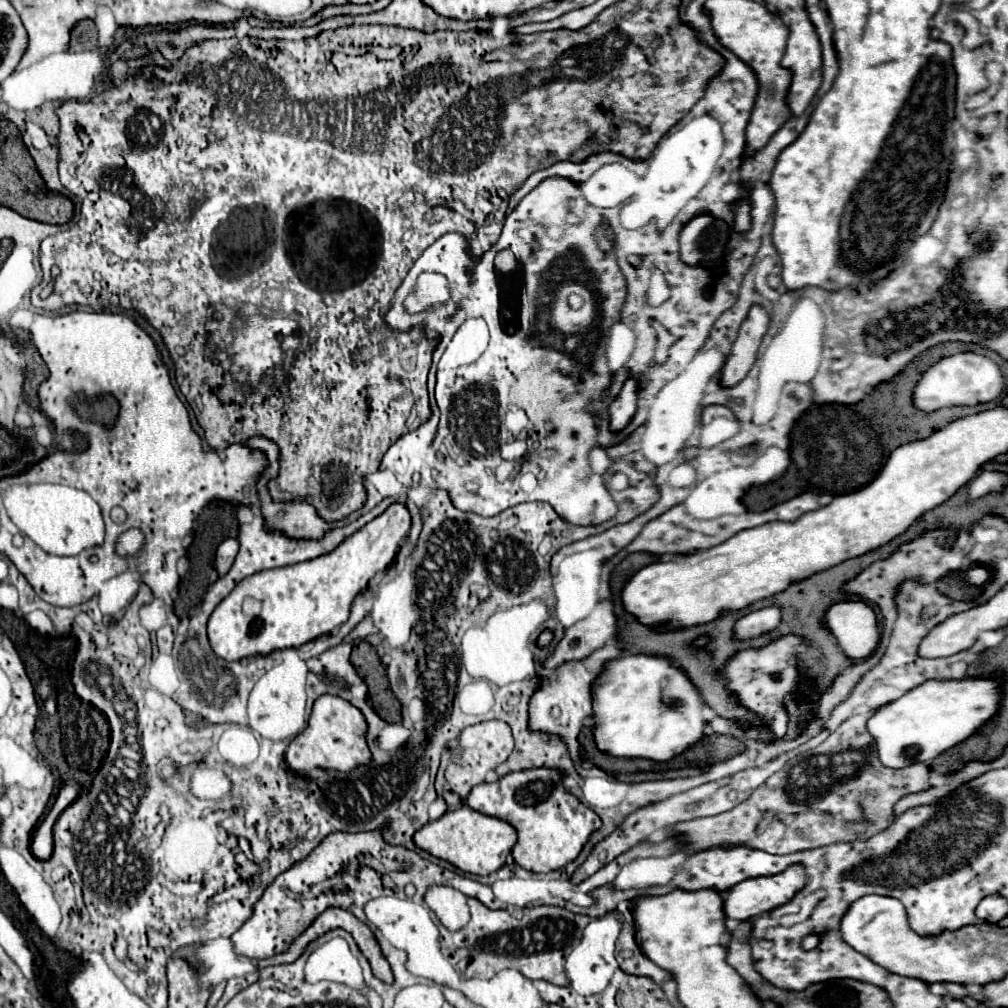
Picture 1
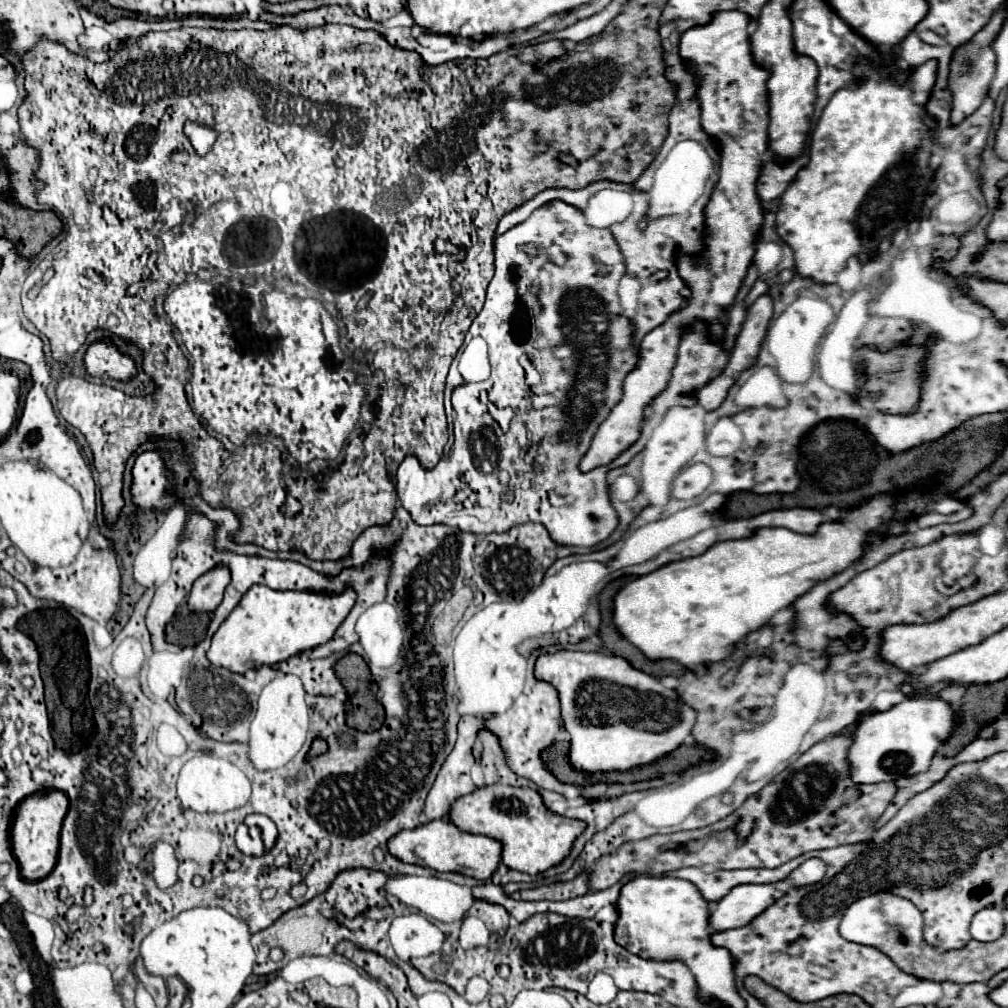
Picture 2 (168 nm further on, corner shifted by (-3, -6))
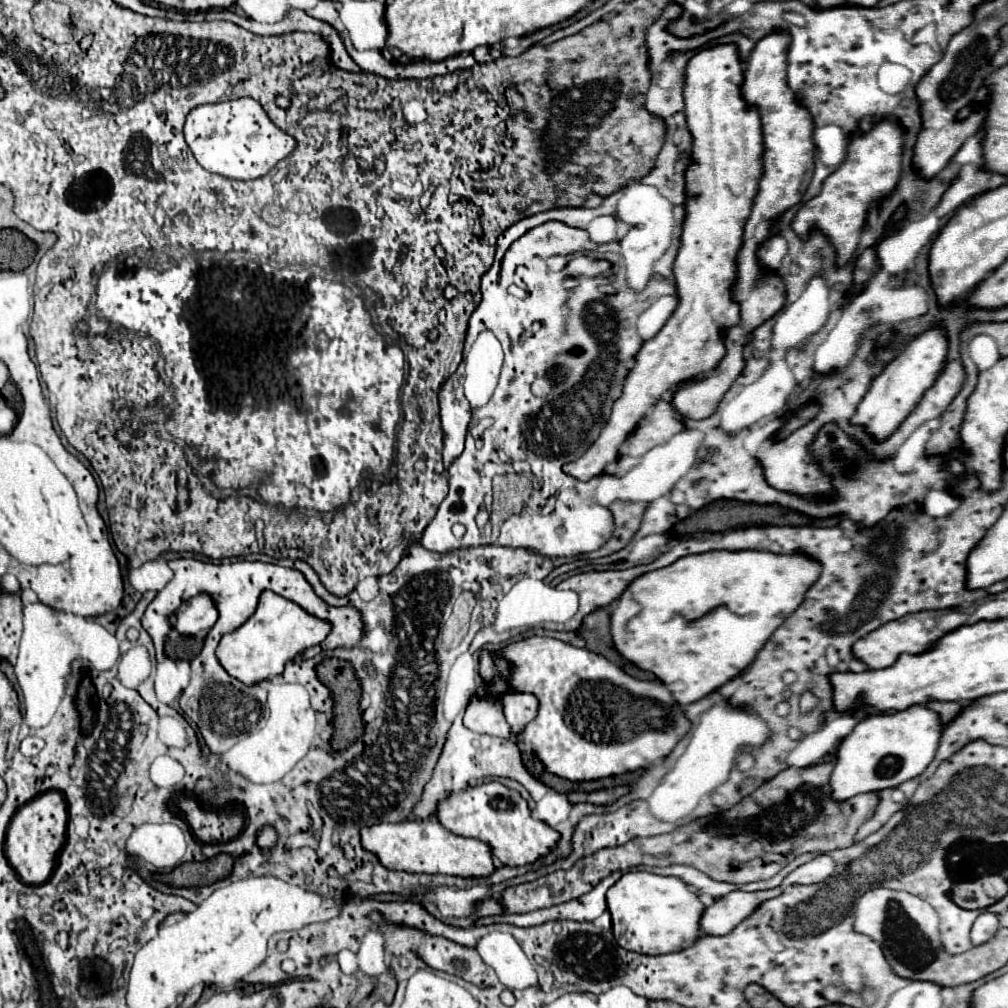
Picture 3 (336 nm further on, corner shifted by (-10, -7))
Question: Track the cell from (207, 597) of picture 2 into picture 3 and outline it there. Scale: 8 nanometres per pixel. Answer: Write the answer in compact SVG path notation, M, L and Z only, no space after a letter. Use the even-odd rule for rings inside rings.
M206 593L184 601L176 613L176 629L182 635L196 635L200 631L210 631L218 619L218 609L214 599Z

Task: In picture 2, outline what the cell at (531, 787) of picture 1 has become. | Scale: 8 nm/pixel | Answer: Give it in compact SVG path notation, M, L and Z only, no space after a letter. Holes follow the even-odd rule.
M503 784L481 786L471 794L457 798L451 804L449 820L463 832L499 840L503 846L501 862L511 870L531 876L559 864L571 850L573 840L579 836L579 832L583 832L581 820L569 820L549 812L535 790Z

